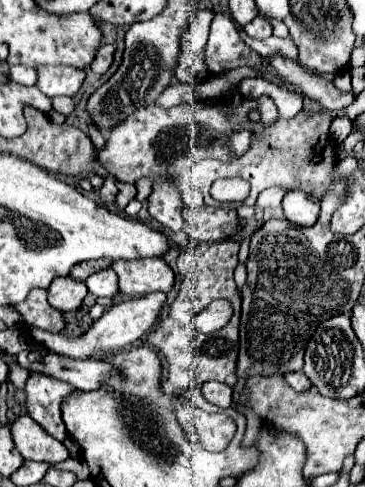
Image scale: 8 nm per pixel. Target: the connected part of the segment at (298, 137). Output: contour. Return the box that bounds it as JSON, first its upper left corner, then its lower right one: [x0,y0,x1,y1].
[98,97,338,207]

